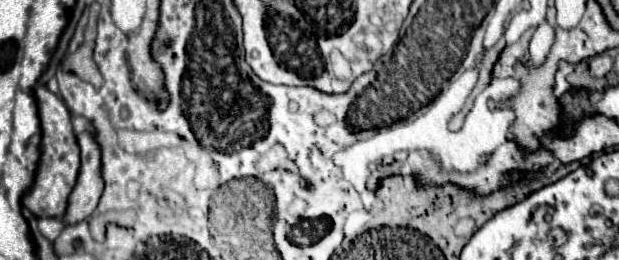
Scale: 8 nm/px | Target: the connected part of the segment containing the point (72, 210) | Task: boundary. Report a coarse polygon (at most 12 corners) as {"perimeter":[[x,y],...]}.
{"perimeter":[[90,128],[78,134],[82,166],[66,210],[88,218],[104,192],[102,150]]}

